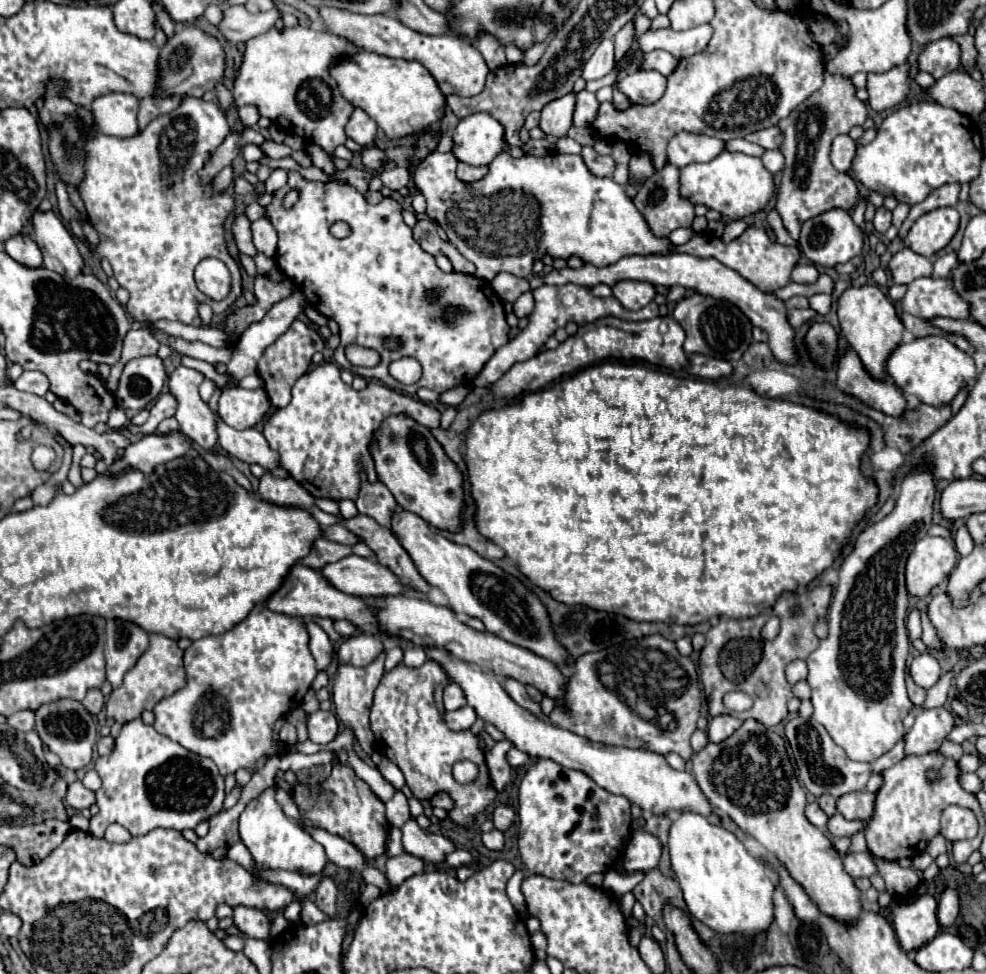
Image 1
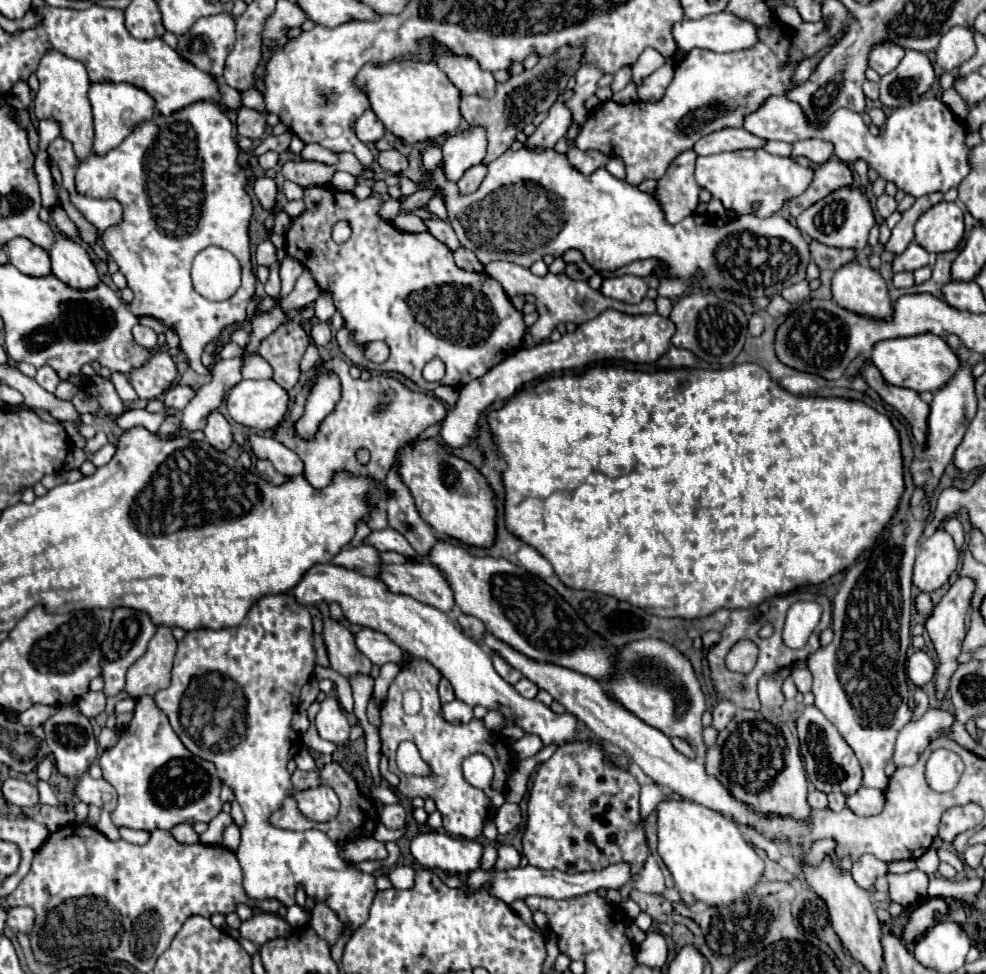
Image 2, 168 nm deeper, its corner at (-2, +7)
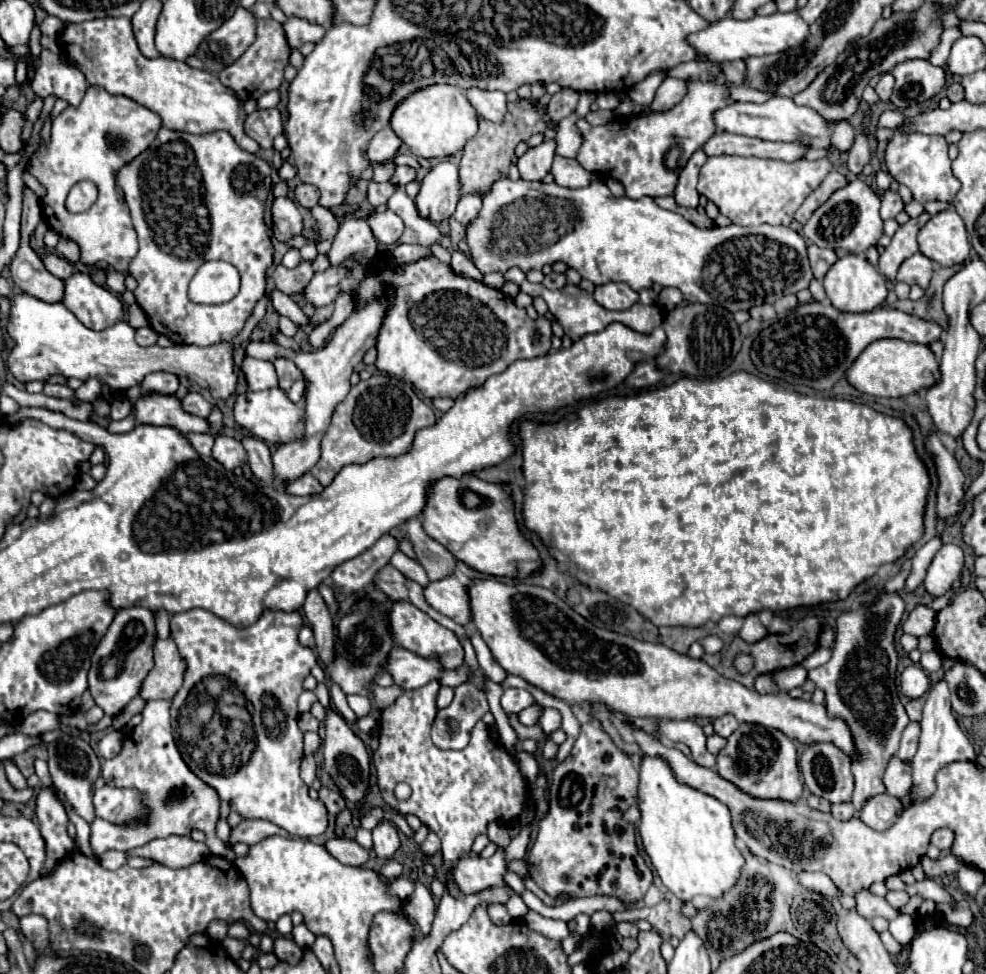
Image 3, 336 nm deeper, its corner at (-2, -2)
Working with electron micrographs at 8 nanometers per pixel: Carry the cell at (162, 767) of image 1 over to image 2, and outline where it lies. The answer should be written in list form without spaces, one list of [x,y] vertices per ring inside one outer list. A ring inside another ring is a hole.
[[[141,696],[135,706],[135,716],[121,732],[119,742],[101,754],[99,766],[103,778],[115,786],[119,794],[117,808],[111,820],[119,828],[131,830],[171,830],[177,824],[209,822],[221,812],[221,780],[215,776],[215,766],[183,748],[183,742],[173,732],[167,716],[151,696]]]

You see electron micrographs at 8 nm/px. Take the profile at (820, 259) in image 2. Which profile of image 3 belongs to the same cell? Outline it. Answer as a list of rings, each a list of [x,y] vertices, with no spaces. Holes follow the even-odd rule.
[[[817,245],[809,247],[809,255],[811,255],[811,269],[813,269],[813,275],[815,275],[817,281],[823,281],[825,273],[839,259],[833,249],[821,249]]]

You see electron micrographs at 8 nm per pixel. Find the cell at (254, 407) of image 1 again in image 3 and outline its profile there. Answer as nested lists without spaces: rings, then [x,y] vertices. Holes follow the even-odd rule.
[[[279,387],[265,389],[265,391],[247,391],[243,395],[237,395],[235,401],[235,421],[247,429],[253,437],[265,441],[265,443],[287,443],[293,439],[299,439],[303,435],[303,409],[297,407],[285,391]]]

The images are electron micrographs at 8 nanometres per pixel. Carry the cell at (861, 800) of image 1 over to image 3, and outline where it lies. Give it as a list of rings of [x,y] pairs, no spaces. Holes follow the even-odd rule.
[[[883,793],[883,795],[871,797],[863,805],[863,809],[857,813],[857,817],[869,827],[873,827],[877,831],[885,831],[897,821],[901,809],[903,809],[903,803],[899,797]]]

